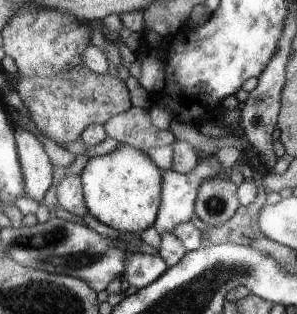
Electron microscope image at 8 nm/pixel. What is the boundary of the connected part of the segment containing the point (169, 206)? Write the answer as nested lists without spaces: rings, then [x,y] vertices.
[[[210,155],[209,158],[201,160],[197,163],[197,166],[188,173],[178,173],[175,171],[163,171],[163,182],[161,189],[161,206],[159,206],[159,214],[157,214],[157,220],[155,220],[155,226],[153,226],[159,234],[163,232],[173,232],[173,228],[177,224],[183,224],[184,222],[191,221],[194,214],[194,206],[199,192],[199,186],[203,184],[203,180],[207,178],[217,177],[219,172],[226,172],[228,175],[231,172],[237,172],[241,168],[241,161],[237,161],[231,168],[225,169],[223,164],[219,164],[216,155]]]

